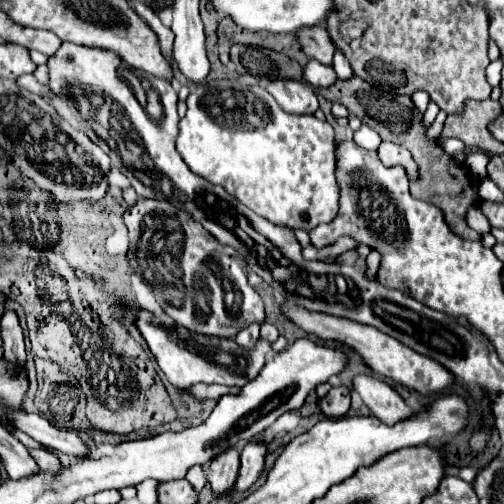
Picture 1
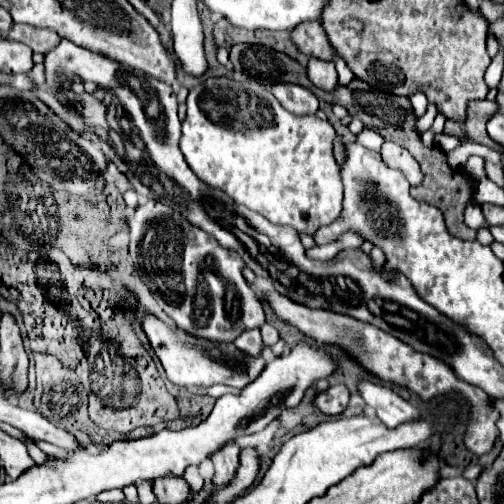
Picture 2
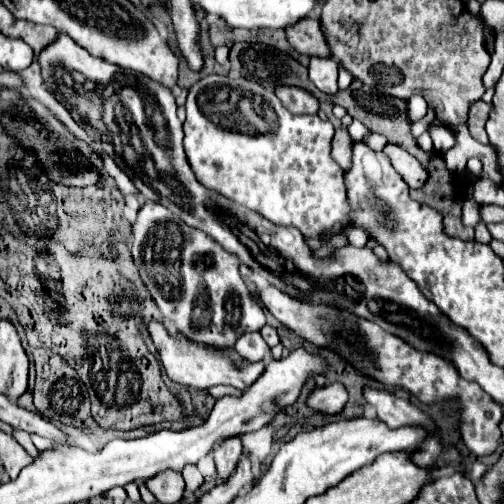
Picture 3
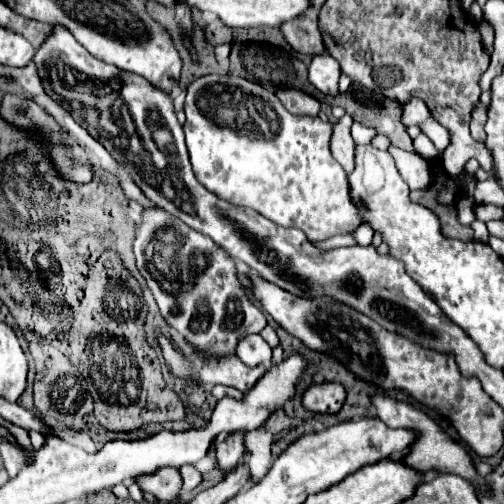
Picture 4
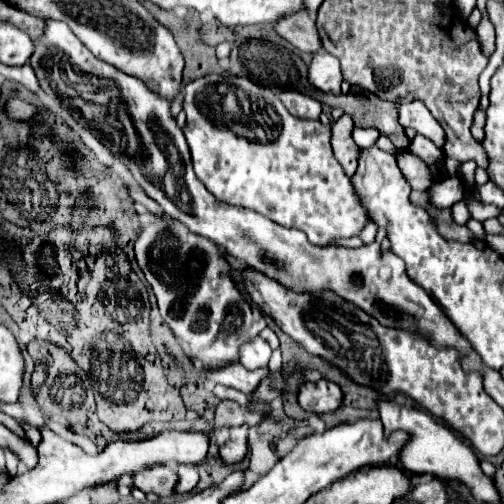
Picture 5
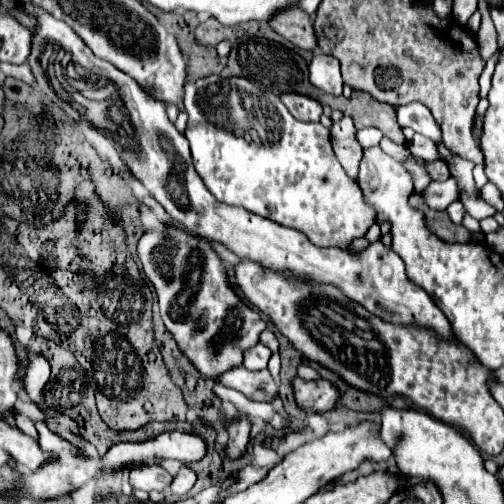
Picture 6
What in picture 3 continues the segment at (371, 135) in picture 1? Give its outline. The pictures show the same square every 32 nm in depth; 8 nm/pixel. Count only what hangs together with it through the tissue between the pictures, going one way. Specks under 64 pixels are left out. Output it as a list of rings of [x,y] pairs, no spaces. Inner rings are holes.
[[[370,132],[370,134],[366,134],[366,136],[362,138],[362,144],[366,144],[366,146],[372,148],[372,150],[382,150],[384,144],[386,144],[386,140],[384,140],[384,136]]]

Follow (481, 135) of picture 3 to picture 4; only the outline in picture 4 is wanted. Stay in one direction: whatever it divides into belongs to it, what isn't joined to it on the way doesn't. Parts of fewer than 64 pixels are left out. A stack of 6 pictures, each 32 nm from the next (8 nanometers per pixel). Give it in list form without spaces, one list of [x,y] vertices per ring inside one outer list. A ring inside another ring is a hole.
[[[478,102],[472,110],[472,120],[470,120],[470,130],[472,130],[474,140],[480,140],[480,142],[486,140],[486,132],[484,132],[484,124],[486,124],[486,118],[488,118],[486,114],[488,114],[488,106]]]

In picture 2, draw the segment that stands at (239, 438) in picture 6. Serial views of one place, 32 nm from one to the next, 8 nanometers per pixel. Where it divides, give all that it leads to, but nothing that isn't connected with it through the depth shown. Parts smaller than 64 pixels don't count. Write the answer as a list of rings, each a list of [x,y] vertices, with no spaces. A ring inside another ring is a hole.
[[[228,444],[228,446],[220,448],[220,452],[216,452],[216,456],[212,456],[212,464],[214,464],[212,484],[214,484],[214,488],[222,488],[232,482],[236,468],[240,464],[238,456],[240,456],[238,444]]]

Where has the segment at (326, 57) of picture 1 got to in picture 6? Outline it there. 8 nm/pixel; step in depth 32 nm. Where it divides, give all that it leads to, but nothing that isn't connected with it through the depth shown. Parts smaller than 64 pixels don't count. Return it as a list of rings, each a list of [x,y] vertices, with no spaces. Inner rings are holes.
[[[292,8],[292,12],[282,12],[280,16],[276,16],[276,20],[270,22],[270,26],[280,36],[284,36],[286,40],[290,40],[294,46],[302,50],[318,48],[312,18],[302,8]]]

